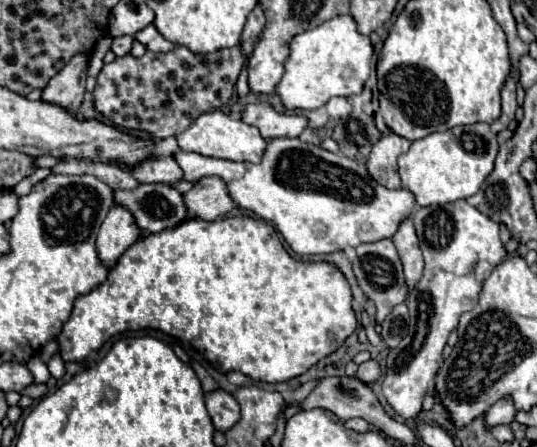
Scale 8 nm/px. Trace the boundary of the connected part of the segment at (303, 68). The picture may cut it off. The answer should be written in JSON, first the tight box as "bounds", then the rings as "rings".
{"bounds":[275,16,373,110],"rings":[[[337,16],[323,24],[299,32],[289,42],[289,58],[275,92],[287,110],[317,110],[333,96],[353,96],[363,90],[369,78],[373,48],[367,36],[359,34],[351,16]]]}

